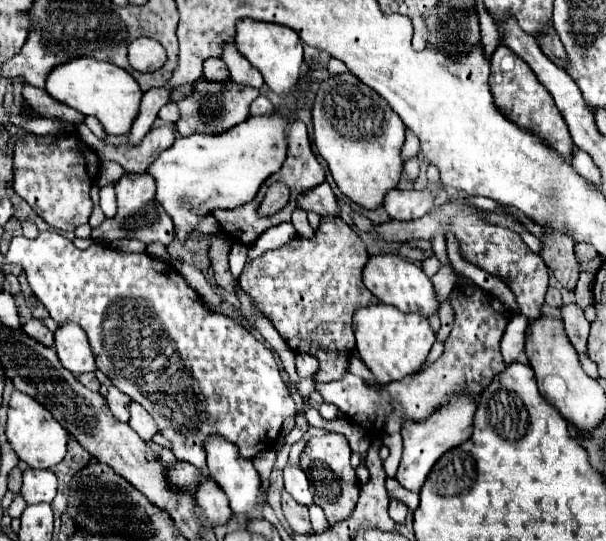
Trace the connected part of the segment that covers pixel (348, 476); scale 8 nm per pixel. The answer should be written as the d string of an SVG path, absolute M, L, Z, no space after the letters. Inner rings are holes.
M324 433L324 435L312 437L300 455L300 469L308 475L314 489L312 491L314 503L324 509L330 525L336 525L338 521L350 517L358 501L360 483L356 479L354 467L350 465L350 445L344 435Z

